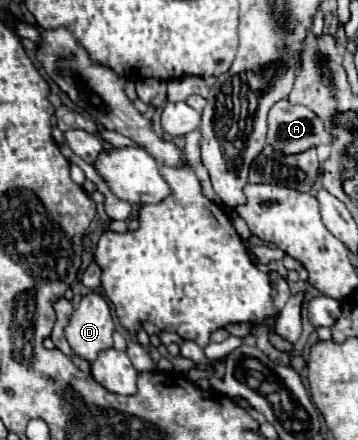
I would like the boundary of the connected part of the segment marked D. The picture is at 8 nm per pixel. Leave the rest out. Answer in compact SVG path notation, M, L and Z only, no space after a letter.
M91 293L83 297L79 307L73 311L65 335L75 355L93 363L101 351L113 347L113 331L115 325L109 305L103 297Z

